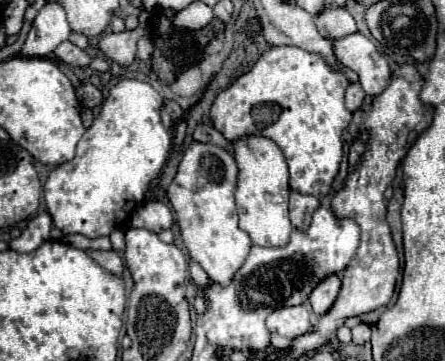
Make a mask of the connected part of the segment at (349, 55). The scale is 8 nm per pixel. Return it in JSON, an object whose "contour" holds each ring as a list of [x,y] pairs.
{"contour":[[[356,32],[356,34],[346,36],[344,40],[334,40],[332,44],[334,44],[334,52],[336,52],[338,60],[360,76],[360,86],[362,86],[362,90],[366,94],[376,96],[388,86],[388,82],[390,82],[390,66],[388,66],[384,54],[378,52],[378,48],[370,42],[370,38],[366,38],[360,32]]]}

